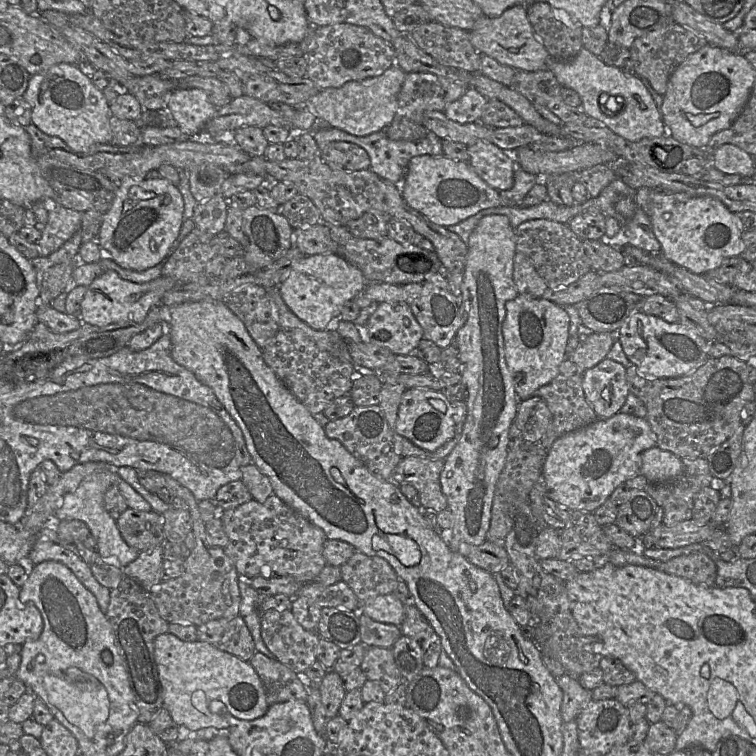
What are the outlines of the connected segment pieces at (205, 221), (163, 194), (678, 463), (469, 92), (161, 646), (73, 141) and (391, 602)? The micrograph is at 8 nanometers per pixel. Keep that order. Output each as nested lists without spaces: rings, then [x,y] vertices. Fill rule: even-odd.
[[[215,195],[198,203],[192,218],[196,227],[213,235],[225,231],[229,204],[230,202],[222,195]]]
[[[124,177],[119,183],[110,209],[104,213],[97,242],[120,267],[144,271],[163,264],[173,251],[184,222],[184,200],[178,187],[165,178],[134,179]]]
[[[654,446],[642,452],[640,473],[649,483],[662,483],[675,479],[683,470],[683,461],[672,452]]]
[[[468,87],[465,93],[449,104],[443,113],[450,120],[461,124],[478,122],[488,99],[476,89]]]
[[[170,633],[160,634],[154,640],[154,657],[163,688],[163,708],[169,711],[172,719],[182,729],[183,733],[194,732],[206,728],[228,729],[237,721],[252,721],[263,716],[269,707],[267,703],[265,688],[250,663],[247,661],[243,661],[240,658],[227,652],[221,651],[207,642],[199,640],[193,642],[186,642],[180,640],[179,638]]]
[[[59,63],[45,72],[31,75],[23,98],[31,106],[31,121],[42,132],[62,139],[76,152],[94,144],[111,144],[110,103],[83,66]]]
[[[394,594],[379,595],[361,603],[358,613],[385,624],[400,626],[405,619],[406,604]]]

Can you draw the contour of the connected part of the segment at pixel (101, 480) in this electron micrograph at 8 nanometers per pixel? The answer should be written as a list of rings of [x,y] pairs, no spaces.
[[[113,470],[98,473],[85,479],[75,492],[65,496],[63,505],[56,511],[55,516],[61,521],[77,519],[86,523],[96,540],[97,552],[103,561],[123,569],[138,557],[139,551],[125,542],[119,531],[116,520],[104,507],[104,494],[107,489],[113,485],[116,485],[119,488],[129,508],[146,512],[152,511],[149,502],[145,500],[128,482],[123,480],[118,475],[117,471]]]

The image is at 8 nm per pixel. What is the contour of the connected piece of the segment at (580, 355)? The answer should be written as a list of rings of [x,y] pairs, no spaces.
[[[594,332],[588,337],[583,337],[575,352],[568,359],[584,373],[607,358],[615,340],[616,332]]]

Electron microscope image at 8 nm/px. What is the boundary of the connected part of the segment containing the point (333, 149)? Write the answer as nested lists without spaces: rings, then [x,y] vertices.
[[[333,141],[321,150],[321,157],[333,169],[354,172],[369,169],[367,152],[355,143]]]

